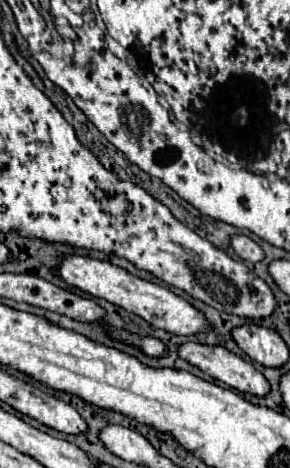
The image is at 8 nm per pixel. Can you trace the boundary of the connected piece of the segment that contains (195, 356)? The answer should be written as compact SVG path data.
M184 342L178 346L180 358L188 360L192 366L200 368L208 376L224 382L240 392L250 392L254 396L266 396L270 384L264 374L258 372L250 362L232 354L224 346L206 346L198 342Z

